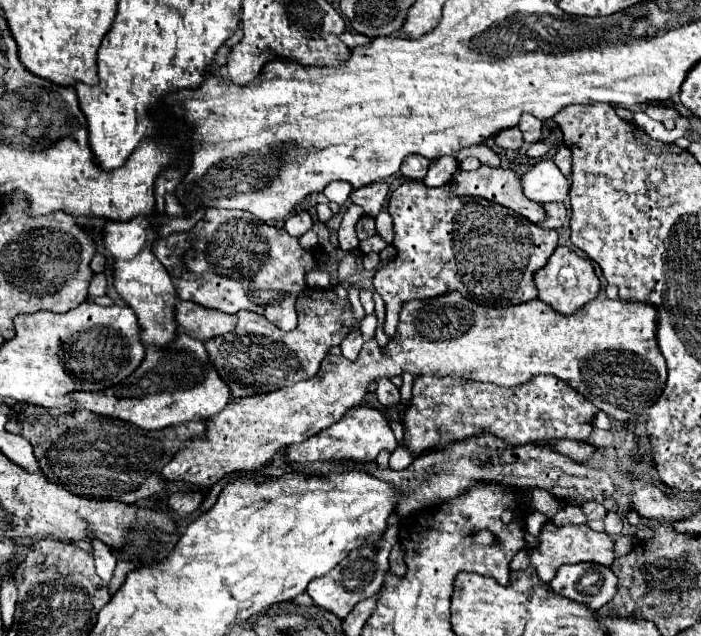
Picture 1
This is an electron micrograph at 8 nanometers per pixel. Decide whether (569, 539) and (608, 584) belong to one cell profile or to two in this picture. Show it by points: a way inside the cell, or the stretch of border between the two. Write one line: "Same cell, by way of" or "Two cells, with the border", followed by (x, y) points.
Two cells, with the border (549, 583), (554, 579), (554, 576), (556, 575), (558, 568), (561, 568), (564, 564), (595, 562), (596, 564), (601, 564), (602, 566), (610, 567)

